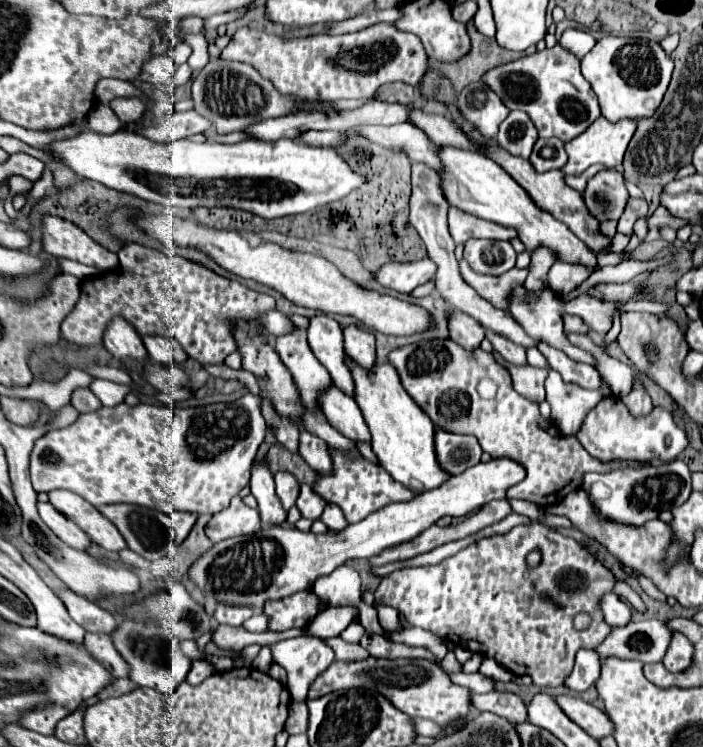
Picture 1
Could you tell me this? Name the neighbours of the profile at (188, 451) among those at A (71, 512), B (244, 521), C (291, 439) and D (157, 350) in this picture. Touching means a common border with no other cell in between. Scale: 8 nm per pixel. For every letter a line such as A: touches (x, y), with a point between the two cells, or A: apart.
A: touches (75, 493)
B: touches (227, 506)
C: touches (263, 414)
D: apart

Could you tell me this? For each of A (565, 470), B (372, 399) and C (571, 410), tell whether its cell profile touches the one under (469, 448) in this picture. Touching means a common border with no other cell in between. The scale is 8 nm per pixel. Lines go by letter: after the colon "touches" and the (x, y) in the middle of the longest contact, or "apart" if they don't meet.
A: touches (462, 434)
B: touches (436, 455)
C: apart

